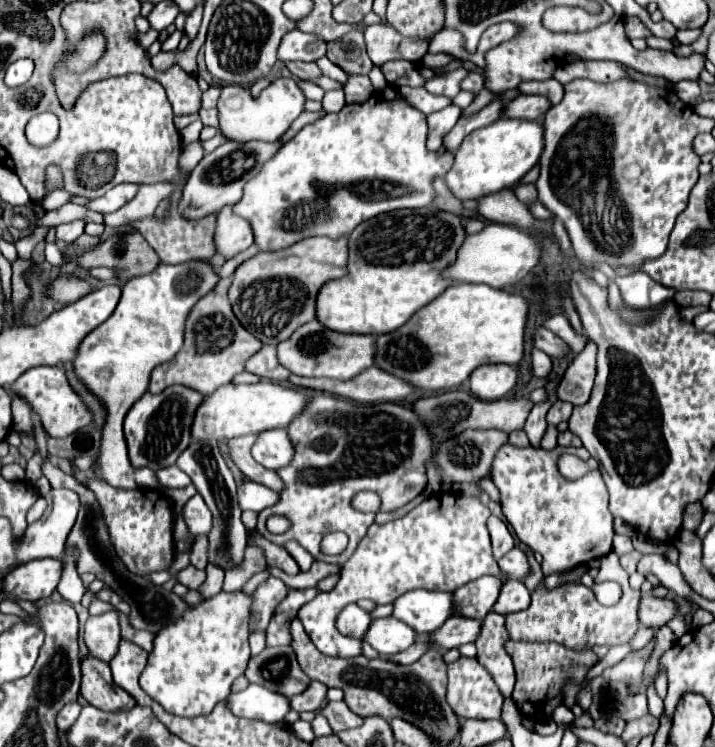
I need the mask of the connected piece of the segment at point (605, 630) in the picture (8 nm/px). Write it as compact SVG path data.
M613 552L601 558L601 570L595 578L595 584L605 580L617 580L621 584L623 594L615 606L599 604L593 590L579 582L557 586L553 590L547 590L545 584L541 582L533 590L531 606L527 610L505 616L509 638L523 642L559 642L567 650L575 650L575 652L591 650L593 646L615 646L629 642L639 628L641 592L629 586L629 574L621 568L619 558Z

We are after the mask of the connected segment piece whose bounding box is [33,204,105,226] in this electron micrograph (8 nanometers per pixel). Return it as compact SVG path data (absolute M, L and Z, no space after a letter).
M65 204L63 208L57 208L57 210L47 212L41 220L39 220L39 218L33 218L33 226L57 226L57 224L73 222L73 220L87 220L87 222L105 224L101 212L93 212L93 210L89 210L87 206Z

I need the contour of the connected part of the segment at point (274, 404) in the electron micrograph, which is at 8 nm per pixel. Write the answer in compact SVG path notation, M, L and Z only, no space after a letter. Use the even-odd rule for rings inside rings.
M257 382L257 384L225 384L217 388L211 396L203 398L199 412L195 414L195 424L191 426L193 440L207 438L235 438L245 434L259 434L271 428L287 428L289 422L303 412L307 404L307 396L299 390L279 386L273 382Z

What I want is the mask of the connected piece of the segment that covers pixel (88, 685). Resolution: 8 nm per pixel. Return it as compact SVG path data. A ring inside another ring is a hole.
M91 654L81 660L81 696L91 706L107 712L129 710L135 706L135 700L113 682L109 664L95 660Z

